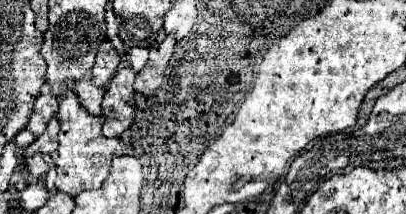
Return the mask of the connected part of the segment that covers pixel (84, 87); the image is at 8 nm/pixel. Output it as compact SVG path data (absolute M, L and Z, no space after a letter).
M91 77L80 79L80 81L72 83L70 89L76 93L80 105L82 105L88 113L92 113L92 115L100 115L100 113L102 113L100 103L102 103L102 97L104 97L104 89L96 87L96 85L92 83Z

